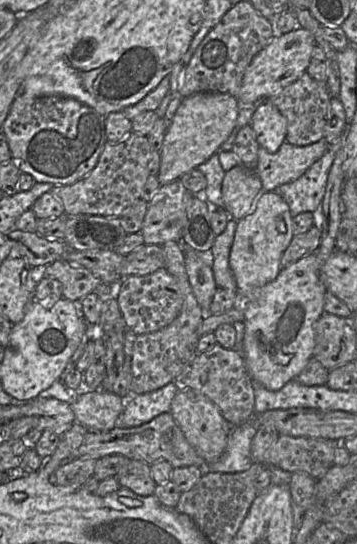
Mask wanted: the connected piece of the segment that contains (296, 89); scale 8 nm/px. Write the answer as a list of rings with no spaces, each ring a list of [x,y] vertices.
[[[306,71],[298,80],[264,101],[269,101],[276,106],[286,118],[285,141],[294,146],[307,146],[323,140],[330,99],[327,83],[314,80]]]

